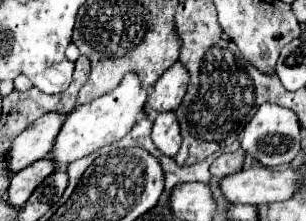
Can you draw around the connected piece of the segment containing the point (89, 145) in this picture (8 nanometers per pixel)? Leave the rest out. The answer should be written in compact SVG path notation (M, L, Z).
M127 73L115 91L111 91L91 103L75 107L65 117L65 121L61 125L61 133L57 135L57 141L53 143L51 159L53 159L55 167L65 167L65 165L89 155L89 153L95 153L99 147L111 145L117 139L125 137L133 129L133 125L143 117L145 101L147 101L147 93L141 87L139 75Z

